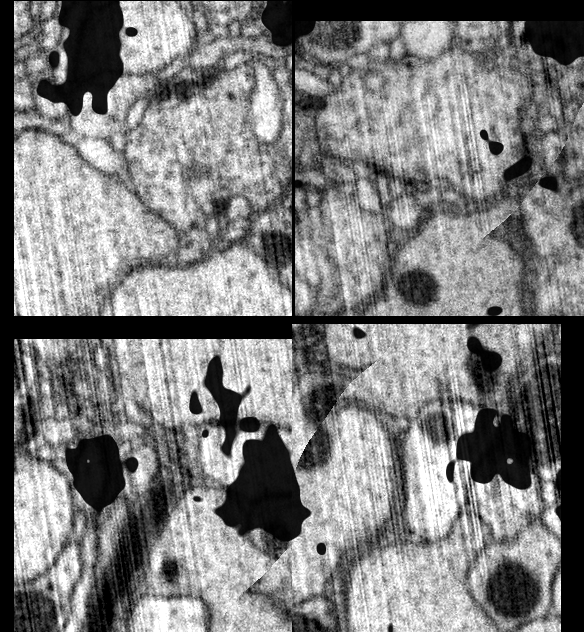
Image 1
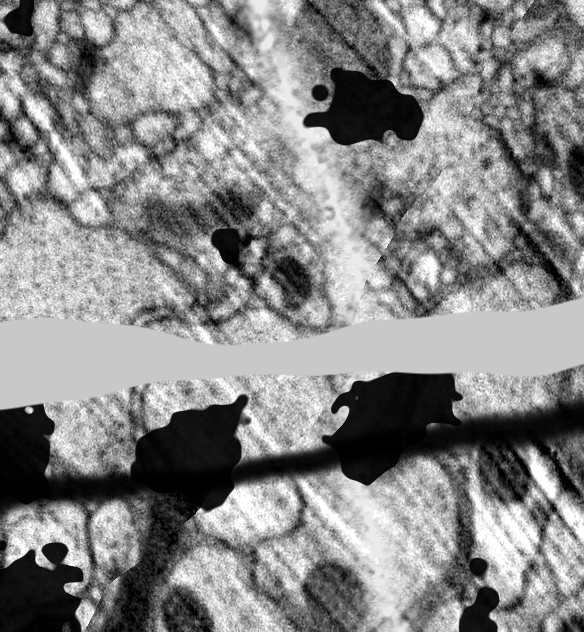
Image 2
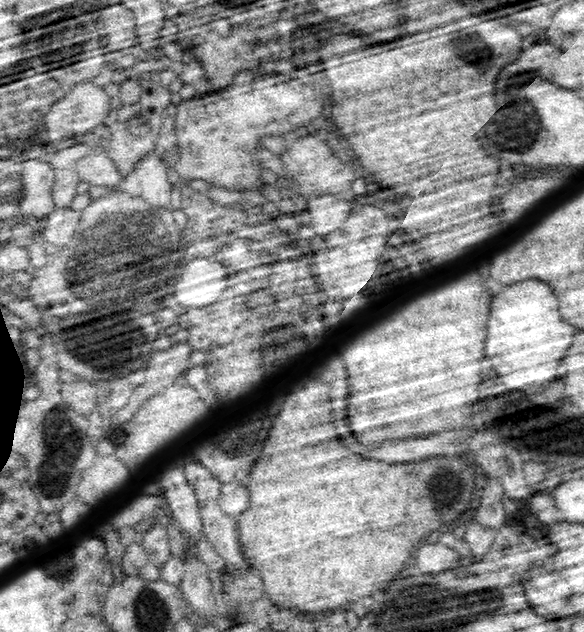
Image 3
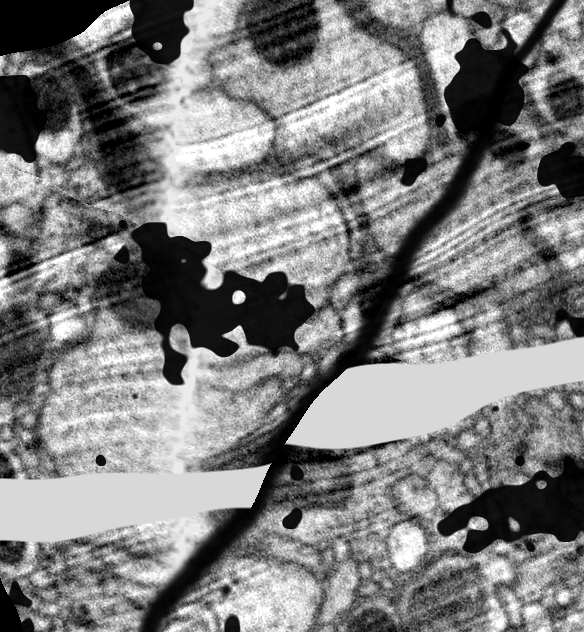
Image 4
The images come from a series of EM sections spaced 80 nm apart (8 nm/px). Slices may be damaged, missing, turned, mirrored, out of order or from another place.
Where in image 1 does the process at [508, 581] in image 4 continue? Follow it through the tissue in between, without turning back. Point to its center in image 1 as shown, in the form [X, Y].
[425, 37]

